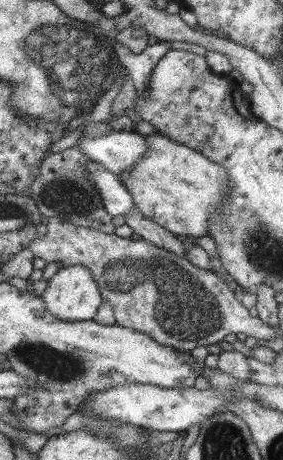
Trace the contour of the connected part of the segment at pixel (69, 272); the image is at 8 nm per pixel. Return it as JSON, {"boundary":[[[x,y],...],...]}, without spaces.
{"boundary":[[[73,264],[57,270],[47,281],[40,298],[58,320],[93,320],[102,297],[89,268]]]}

